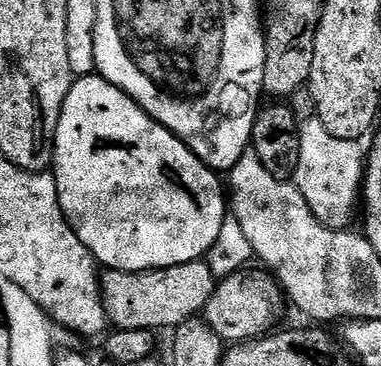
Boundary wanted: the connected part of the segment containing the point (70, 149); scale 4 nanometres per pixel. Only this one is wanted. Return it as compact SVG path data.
M100 75L76 78L73 86L69 88L69 94L63 103L63 111L59 115L59 123L53 140L51 172L57 184L59 203L61 210L65 212L65 218L69 220L69 224L77 232L79 239L87 247L87 251L91 251L93 260L97 262L98 266L104 267L106 270L145 272L148 269L169 268L175 267L177 264L202 260L218 239L220 228L223 227L224 219L227 216L227 197L225 201L227 189L223 181L217 178L220 176L214 170L208 169L176 135L167 131L167 127L163 127L158 121L147 116L122 89L115 87Z

